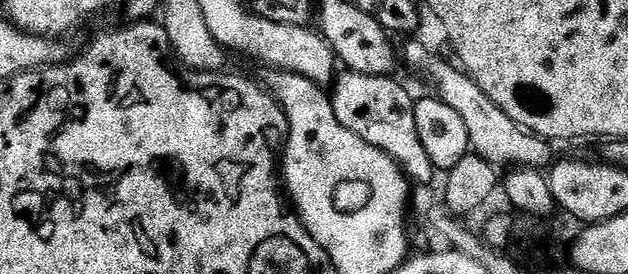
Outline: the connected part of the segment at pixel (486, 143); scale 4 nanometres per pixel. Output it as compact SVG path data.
M415 40L406 41L409 43L405 46L403 62L437 89L434 90L436 97L442 98L444 102L451 104L451 108L455 108L455 112L459 112L463 125L467 127L472 153L498 168L545 168L554 161L555 155L549 147L552 145L546 139L522 130L520 124L511 120L511 116L507 116L507 112L503 112L503 108L499 108L499 104L495 104L495 100L491 100L487 92L483 92L483 88L479 88L479 84L475 84L475 80L464 69L432 54L423 43L411 41Z

